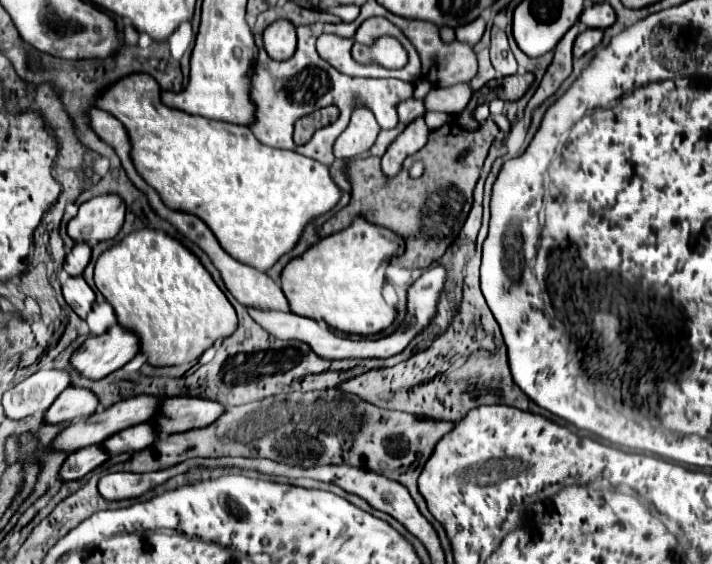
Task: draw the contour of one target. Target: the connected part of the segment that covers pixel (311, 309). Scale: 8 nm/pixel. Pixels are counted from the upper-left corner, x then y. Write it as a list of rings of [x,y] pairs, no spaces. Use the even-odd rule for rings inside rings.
[[[358,215],[350,227],[314,243],[304,255],[292,259],[282,271],[282,291],[292,313],[312,317],[350,335],[374,335],[390,327],[396,307],[388,305],[382,289],[392,257],[404,253],[404,237],[368,223]]]

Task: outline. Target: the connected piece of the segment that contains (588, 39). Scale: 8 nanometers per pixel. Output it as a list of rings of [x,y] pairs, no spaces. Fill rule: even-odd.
[[[586,29],[586,31],[582,31],[576,37],[576,41],[574,41],[574,57],[582,57],[584,53],[592,51],[594,47],[598,47],[600,41],[602,41],[602,35],[604,35],[604,31],[600,31],[600,29]]]

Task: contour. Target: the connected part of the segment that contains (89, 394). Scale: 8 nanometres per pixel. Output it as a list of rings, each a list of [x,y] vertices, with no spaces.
[[[70,385],[66,387],[58,399],[52,403],[52,407],[44,413],[44,419],[48,423],[60,423],[60,425],[70,425],[72,421],[80,417],[88,417],[96,411],[98,407],[98,397],[94,391]]]

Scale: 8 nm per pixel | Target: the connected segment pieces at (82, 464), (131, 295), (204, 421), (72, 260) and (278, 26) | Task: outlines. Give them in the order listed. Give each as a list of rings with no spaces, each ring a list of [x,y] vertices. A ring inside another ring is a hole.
[[[100,445],[96,447],[84,447],[80,451],[74,451],[68,455],[60,477],[64,481],[74,481],[74,479],[82,479],[84,475],[88,475],[90,471],[94,471],[98,465],[102,465],[106,459],[110,459],[108,455],[104,455],[104,451],[100,451]]]
[[[136,229],[120,243],[108,247],[96,261],[94,283],[98,291],[112,303],[118,323],[140,337],[140,347],[148,355],[148,363],[156,367],[190,363],[198,359],[216,339],[228,337],[236,329],[236,311],[204,269],[200,259],[178,239],[160,229]]]
[[[168,397],[164,399],[158,415],[152,419],[160,433],[184,433],[190,429],[208,427],[214,419],[220,419],[224,405],[200,397]]]
[[[76,243],[64,259],[64,271],[72,277],[82,275],[88,261],[90,261],[90,245],[88,243]]]
[[[278,19],[276,23],[268,25],[264,31],[264,49],[272,59],[290,59],[296,51],[296,29],[292,27],[292,23]]]

